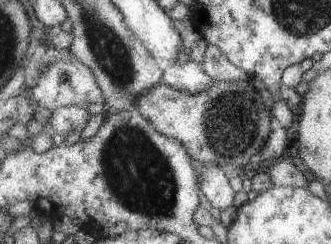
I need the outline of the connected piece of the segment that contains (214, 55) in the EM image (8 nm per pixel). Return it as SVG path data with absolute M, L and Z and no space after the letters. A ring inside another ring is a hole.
M217 45L206 47L203 68L218 82L246 82L251 79L251 75L235 66Z

